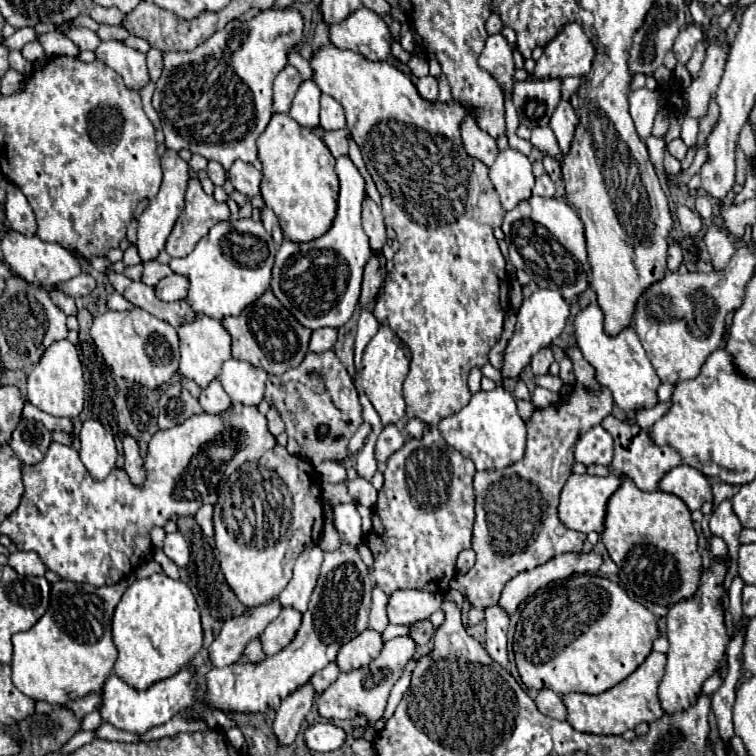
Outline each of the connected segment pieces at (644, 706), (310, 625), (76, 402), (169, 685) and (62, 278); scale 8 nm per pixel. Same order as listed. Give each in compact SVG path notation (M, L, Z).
M651 652L645 662L623 682L613 686L611 690L589 696L589 694L565 694L563 704L567 708L567 722L585 734L623 734L625 730L635 728L639 722L651 722L661 718L665 712L661 708L657 688L665 674L667 656L659 652Z
M341 540L341 546L333 552L325 552L325 560L321 566L321 576L317 580L317 586L309 600L309 610L303 614L301 628L297 636L287 644L281 652L267 656L263 662L235 662L225 668L213 668L207 674L207 702L211 708L219 710L233 710L233 712L265 712L265 710L277 710L281 700L285 700L289 694L305 686L311 676L319 670L323 670L327 664L331 664L337 656L339 646L353 640L357 634L361 634L367 628L369 608L371 608L371 590L373 582L369 576L369 568L363 564L357 546L347 544Z
M59 340L51 344L51 348L47 348L47 352L41 356L39 364L29 374L27 400L51 416L75 420L81 414L85 404L85 380L77 348L69 340Z
M191 664L181 668L177 674L155 682L147 690L137 690L137 688L125 684L117 674L111 674L103 686L103 706L99 712L101 712L103 720L113 724L115 728L143 734L155 726L167 724L173 716L189 710L195 704L195 692L197 692L195 668Z
M15 230L7 232L1 240L1 250L3 250L3 256L5 256L5 262L9 264L9 268L25 278L27 282L33 282L33 284L41 284L41 286L51 286L51 284L61 284L61 282L67 282L71 278L75 278L77 274L81 274L81 264L79 260L69 252L65 250L63 246L59 244L49 244L49 242L43 242L39 240L37 236L23 236Z

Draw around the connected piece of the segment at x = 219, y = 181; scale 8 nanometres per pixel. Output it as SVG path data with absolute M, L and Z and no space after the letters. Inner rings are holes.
M211 160L209 166L207 166L207 174L209 174L209 180L211 180L215 186L223 186L223 184L225 184L225 168L223 168L219 162Z

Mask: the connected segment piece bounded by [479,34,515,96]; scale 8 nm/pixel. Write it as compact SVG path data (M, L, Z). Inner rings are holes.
M493 34L487 38L485 48L479 56L479 66L483 70L487 70L503 90L507 90L507 94L511 96L511 88L513 88L513 56L511 56L511 48L507 44L507 40L501 34Z

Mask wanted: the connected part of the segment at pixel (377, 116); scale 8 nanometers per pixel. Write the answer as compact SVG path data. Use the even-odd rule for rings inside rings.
M333 44L321 46L319 50L315 50L313 56L311 56L311 60L309 60L309 66L313 70L313 82L319 86L319 90L323 94L333 96L343 106L345 116L347 116L349 134L357 142L357 146L361 148L363 160L367 164L367 170L369 170L369 174L371 174L377 190L381 192L381 198L383 198L381 208L383 208L385 224L389 224L395 230L395 234L397 234L399 250L393 256L393 266L395 268L393 268L393 272L389 272L389 276L385 278L383 290L375 298L373 316L377 318L379 324L389 326L409 346L409 350L413 354L413 358L411 358L411 370L409 370L407 380L403 384L403 396L405 396L405 402L407 402L407 418L419 418L427 426L437 426L443 418L457 414L459 410L463 410L469 404L471 392L467 388L467 376L469 376L471 368L475 368L475 366L481 368L481 366L489 364L489 350L497 344L497 340L501 338L501 332L503 332L503 320L505 320L505 312L509 308L509 298L507 298L509 282L507 282L507 276L505 276L505 258L503 258L503 254L501 254L501 250L497 246L497 240L493 236L493 228L503 222L503 214L505 214L503 212L503 206L499 202L499 196L497 196L493 184L489 182L487 166L483 162L467 156L467 152L463 148L463 142L459 138L459 124L461 124L463 116L467 114L467 110L461 104L457 104L453 100L449 104L425 102L419 96L419 92L413 86L413 82L401 70L397 70L395 66L391 66L389 62L371 62L371 60L363 58L357 52L341 50L341 48L335 48Z

